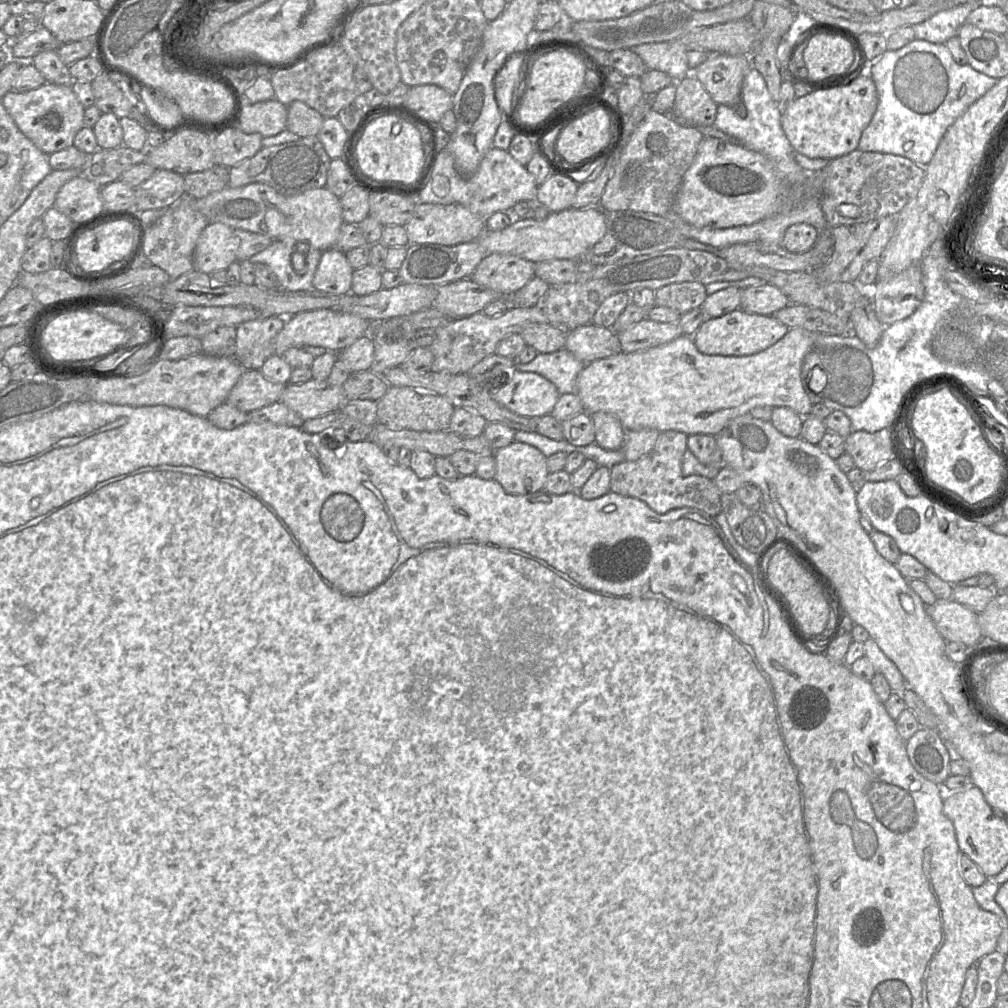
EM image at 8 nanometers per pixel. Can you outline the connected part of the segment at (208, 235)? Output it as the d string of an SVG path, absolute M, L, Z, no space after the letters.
M209 222L194 249L194 268L206 274L226 270L236 261L239 238L234 229L220 222Z

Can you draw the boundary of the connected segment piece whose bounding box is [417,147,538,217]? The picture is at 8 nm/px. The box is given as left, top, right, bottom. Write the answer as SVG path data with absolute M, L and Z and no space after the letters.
M492 147L471 177L463 177L456 170L453 156L447 149L439 152L432 174L417 197L418 202L443 205L458 203L477 215L488 217L497 211L510 212L519 201L536 201L538 185L534 177L508 150Z

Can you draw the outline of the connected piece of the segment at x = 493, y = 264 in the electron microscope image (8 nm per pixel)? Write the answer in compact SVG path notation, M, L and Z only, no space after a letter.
M487 253L471 275L471 280L502 295L513 295L533 277L534 263L504 253Z

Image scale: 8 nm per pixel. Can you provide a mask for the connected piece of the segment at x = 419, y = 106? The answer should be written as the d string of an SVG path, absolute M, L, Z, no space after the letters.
M433 84L413 86L401 106L418 117L439 123L444 113L452 110L453 95Z

